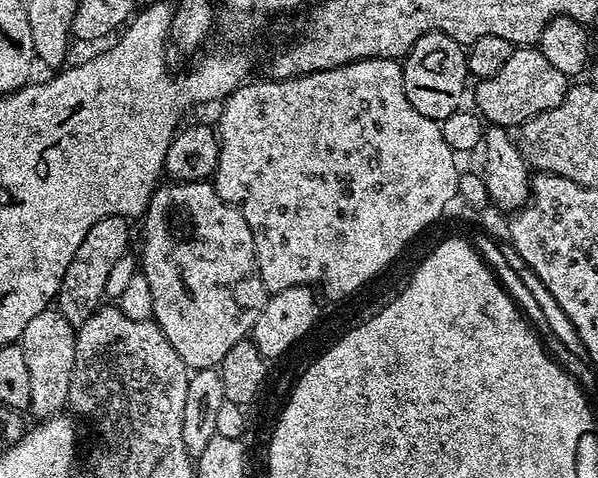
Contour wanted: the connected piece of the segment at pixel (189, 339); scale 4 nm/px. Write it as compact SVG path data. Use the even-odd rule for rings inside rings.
M184 180L181 182L166 182L155 188L150 203L146 205L146 214L140 220L142 226L142 254L140 253L140 276L146 279L146 288L150 291L150 312L154 323L164 330L164 338L180 354L187 369L218 368L222 363L224 354L236 346L236 342L247 339L254 331L256 318L260 318L260 310L264 310L268 299L268 293L264 282L260 278L260 270L256 262L256 250L252 242L252 230L248 230L248 222L244 222L244 214L240 214L238 208L233 208L220 194L216 194L213 183L204 180Z

